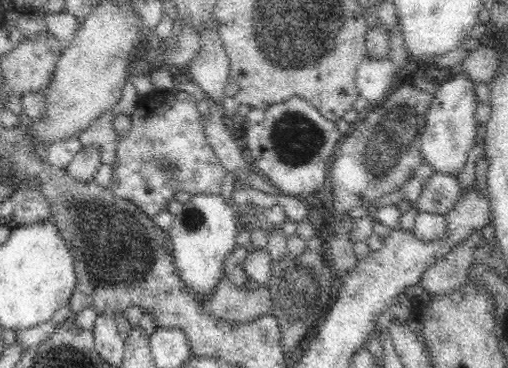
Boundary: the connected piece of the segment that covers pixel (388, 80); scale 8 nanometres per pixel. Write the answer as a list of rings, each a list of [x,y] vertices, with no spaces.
[[[366,58],[356,72],[356,86],[359,96],[369,102],[371,108],[384,104],[384,100],[395,90],[398,82],[392,71],[392,65],[386,60]]]

